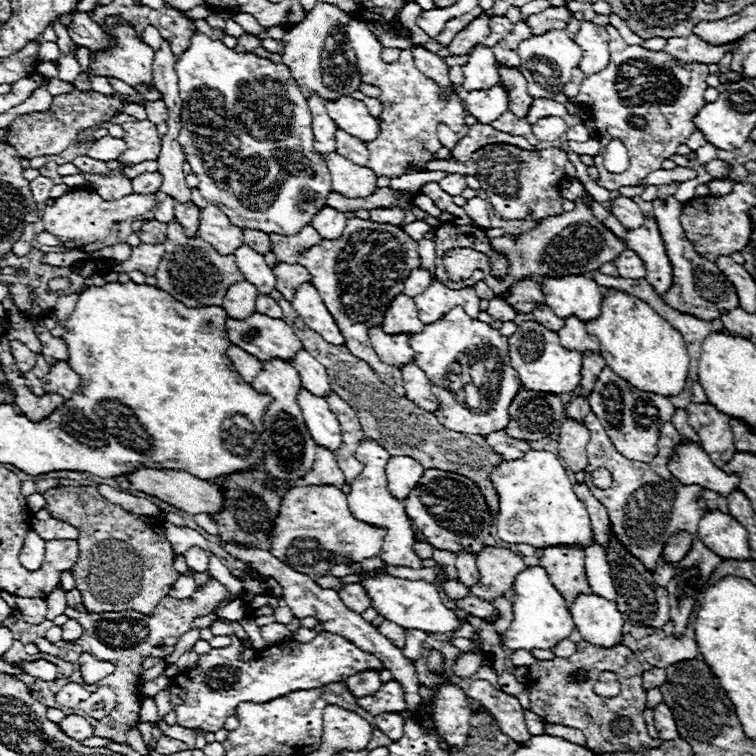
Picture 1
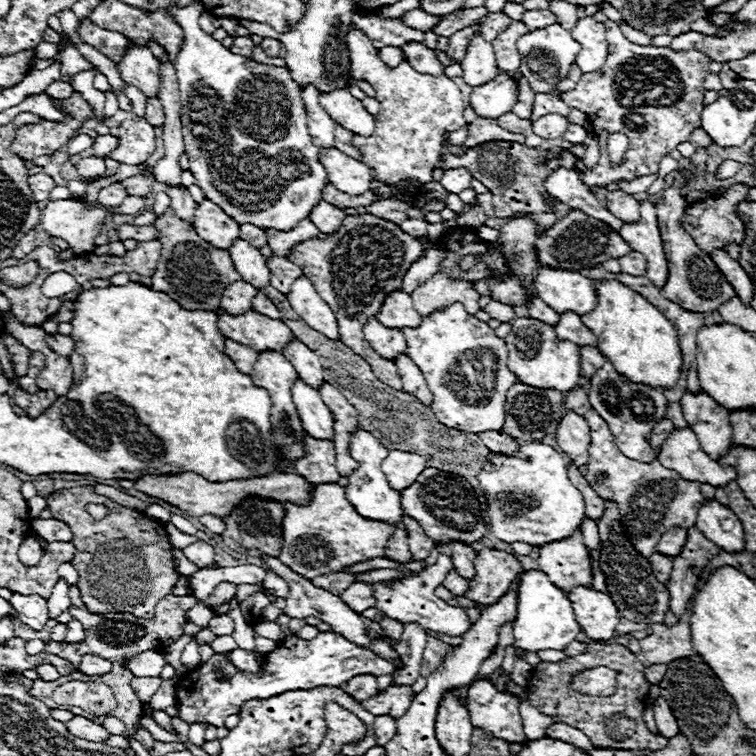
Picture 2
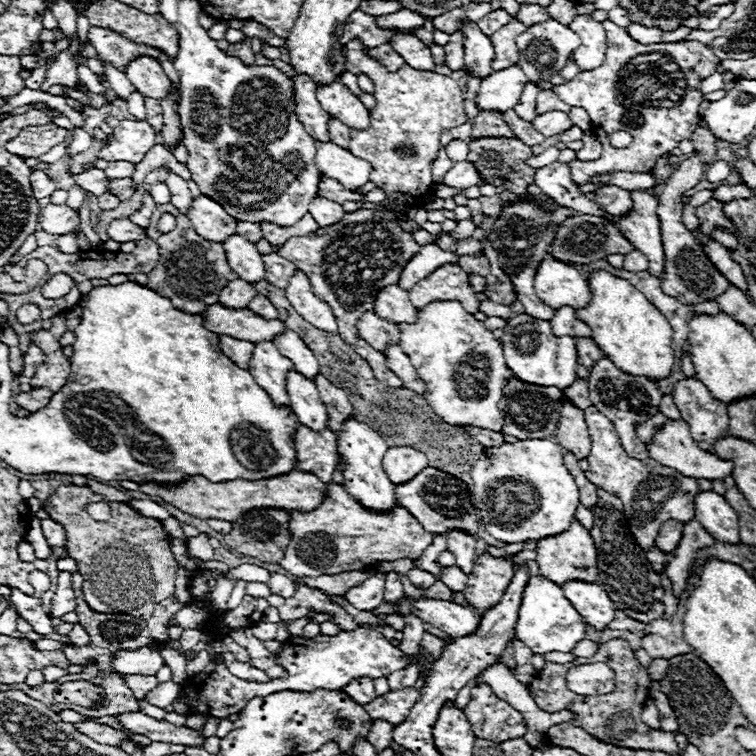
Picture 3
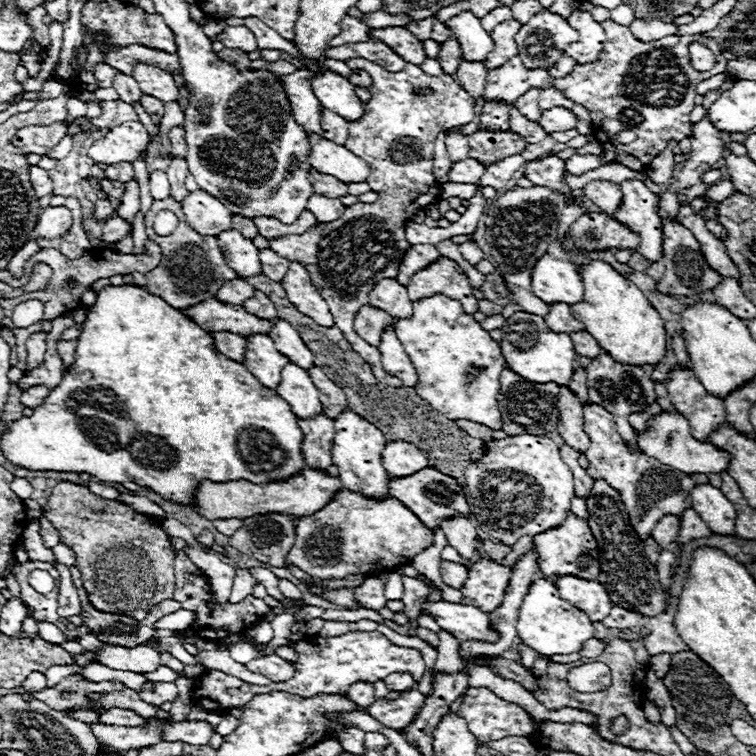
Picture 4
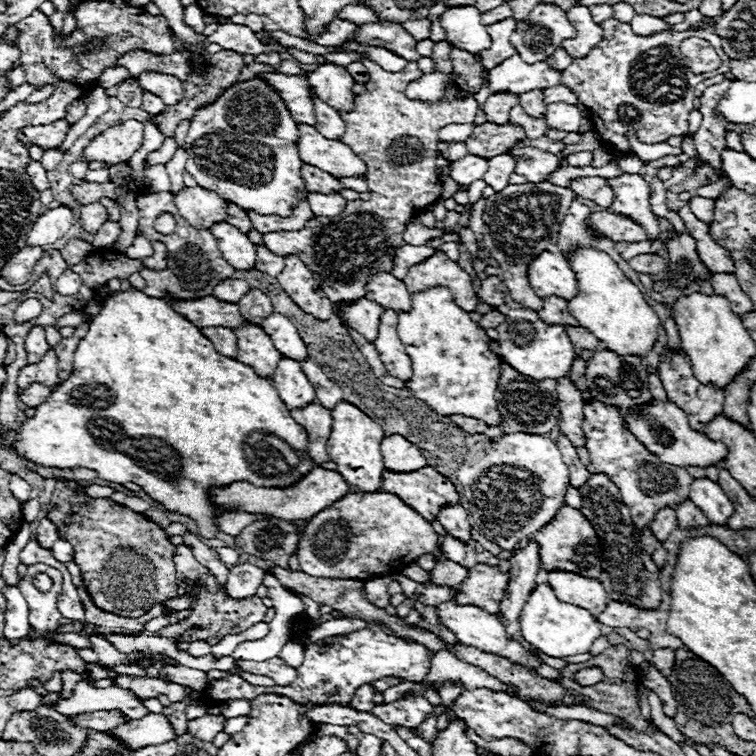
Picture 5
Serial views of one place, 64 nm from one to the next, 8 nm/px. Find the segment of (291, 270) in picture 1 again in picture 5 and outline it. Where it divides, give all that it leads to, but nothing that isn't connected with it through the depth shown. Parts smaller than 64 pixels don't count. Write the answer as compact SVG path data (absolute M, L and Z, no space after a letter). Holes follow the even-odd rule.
M256 246L256 264L254 264L254 268L264 272L264 274L278 276L284 270L284 258L270 252L264 246Z

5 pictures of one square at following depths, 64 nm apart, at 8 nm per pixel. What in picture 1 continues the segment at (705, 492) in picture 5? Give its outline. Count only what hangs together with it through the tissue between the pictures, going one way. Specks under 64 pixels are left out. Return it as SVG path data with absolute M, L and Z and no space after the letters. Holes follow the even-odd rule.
M718 508L706 510L706 514L700 518L698 538L702 538L706 546L712 546L712 550L718 552L720 558L750 558L748 532L736 518L720 512Z

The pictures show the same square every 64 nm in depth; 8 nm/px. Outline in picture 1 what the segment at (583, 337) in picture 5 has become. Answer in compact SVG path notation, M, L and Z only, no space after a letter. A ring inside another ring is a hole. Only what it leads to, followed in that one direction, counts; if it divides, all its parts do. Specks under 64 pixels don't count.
M594 352L582 354L582 382L580 382L582 396L586 396L586 398L590 396L590 390L594 388L594 382L604 366L606 366L606 360L600 354L594 354Z

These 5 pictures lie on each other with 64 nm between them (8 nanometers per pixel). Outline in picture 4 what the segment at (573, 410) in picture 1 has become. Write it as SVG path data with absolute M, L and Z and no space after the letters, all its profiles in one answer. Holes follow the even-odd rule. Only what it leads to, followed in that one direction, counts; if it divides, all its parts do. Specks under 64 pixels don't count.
M576 368L570 382L568 382L570 390L574 390L574 394L578 394L578 400L588 404L588 390L586 390L586 370L584 368Z

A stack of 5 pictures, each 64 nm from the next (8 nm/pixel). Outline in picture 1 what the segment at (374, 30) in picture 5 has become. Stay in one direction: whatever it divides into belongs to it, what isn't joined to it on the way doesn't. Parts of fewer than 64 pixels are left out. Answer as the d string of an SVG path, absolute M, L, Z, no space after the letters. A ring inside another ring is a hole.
M414 46L412 56L414 56L418 70L422 70L422 74L426 74L428 78L434 78L434 82L442 82L442 88L446 88L450 84L448 66L436 52L426 50L424 46Z

